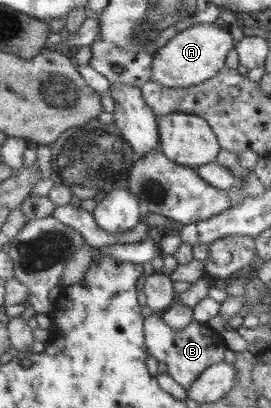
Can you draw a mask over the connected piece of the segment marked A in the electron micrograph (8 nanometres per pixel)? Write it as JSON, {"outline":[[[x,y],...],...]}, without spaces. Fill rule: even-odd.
{"outline":[[[194,24],[178,32],[164,48],[154,54],[151,80],[169,88],[187,88],[214,77],[225,67],[228,53],[235,49],[229,29],[214,24]]]}

